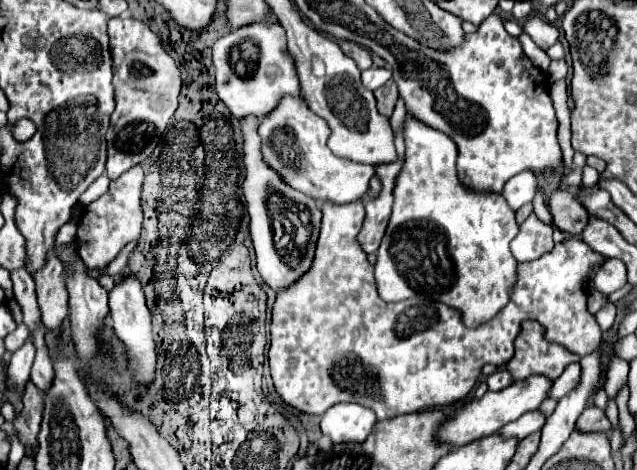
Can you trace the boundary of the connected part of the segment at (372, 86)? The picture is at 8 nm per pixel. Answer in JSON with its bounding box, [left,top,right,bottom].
[362,66,392,90]

